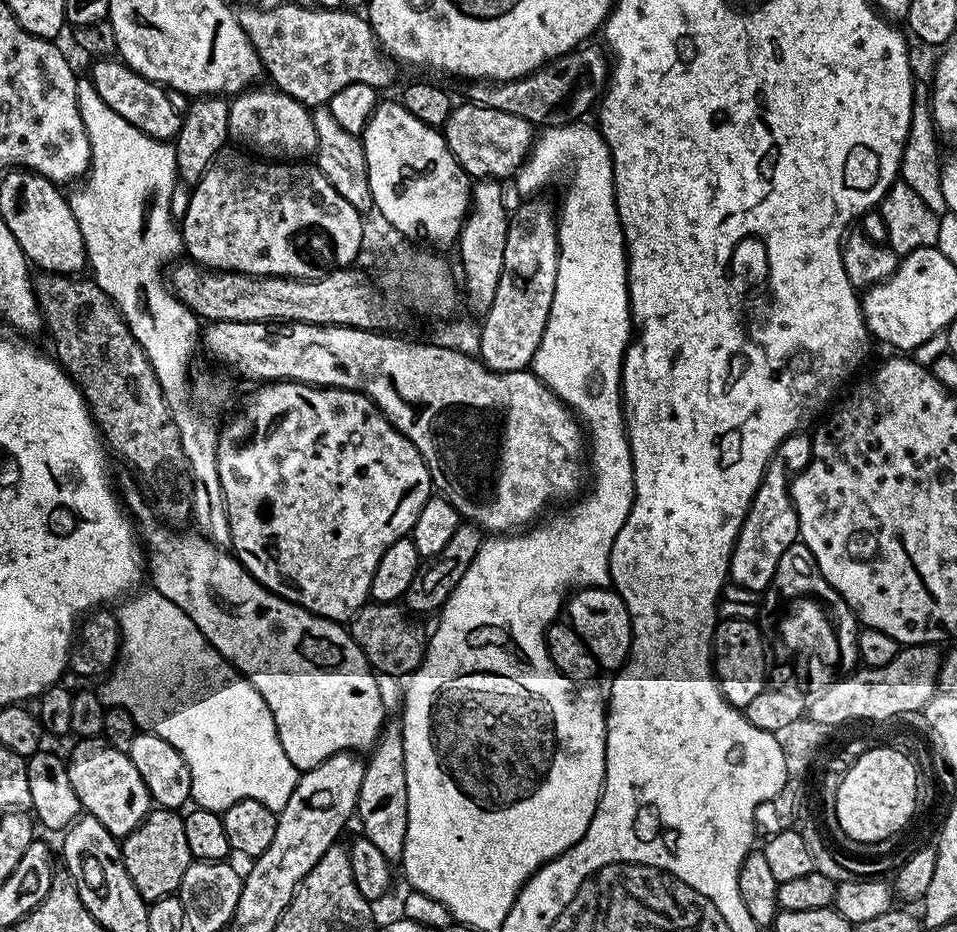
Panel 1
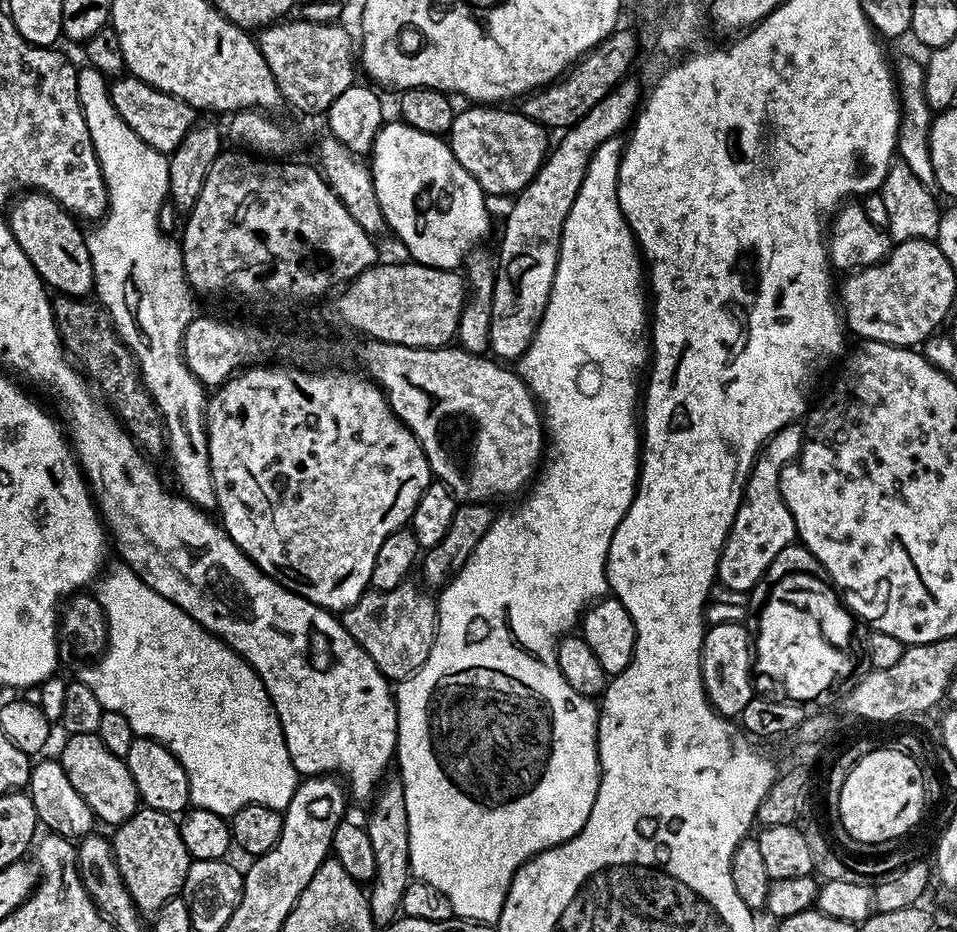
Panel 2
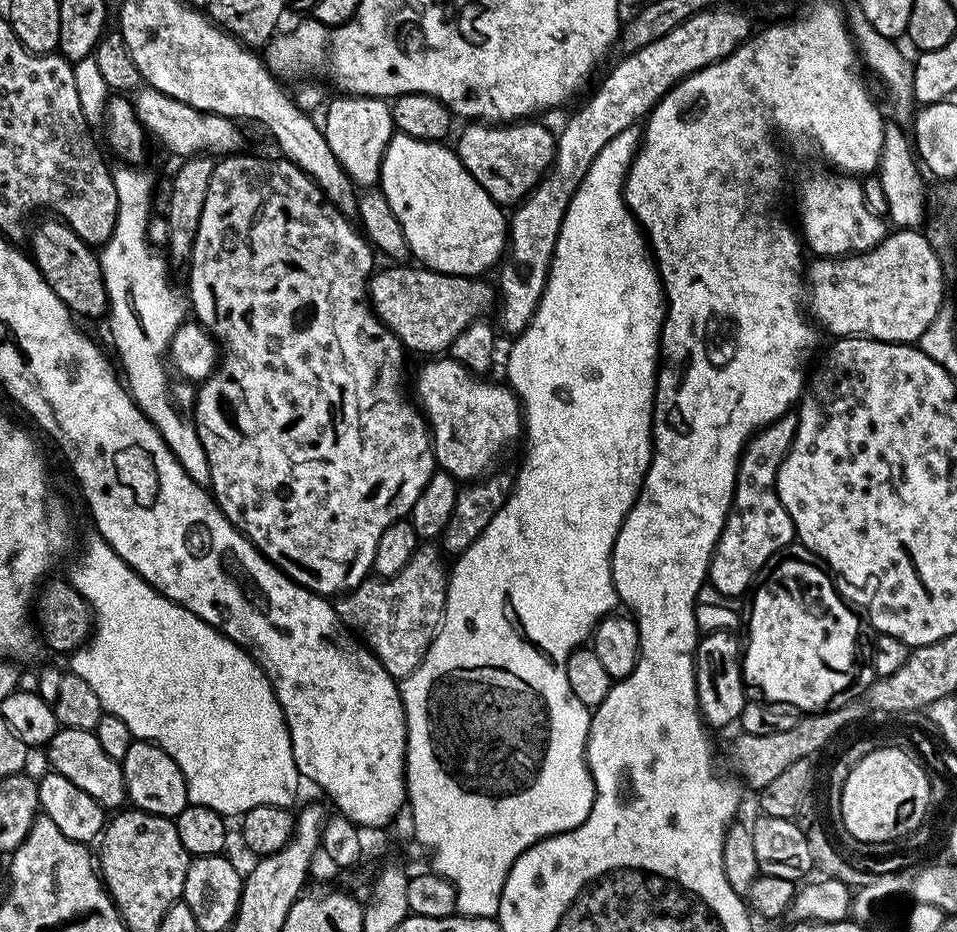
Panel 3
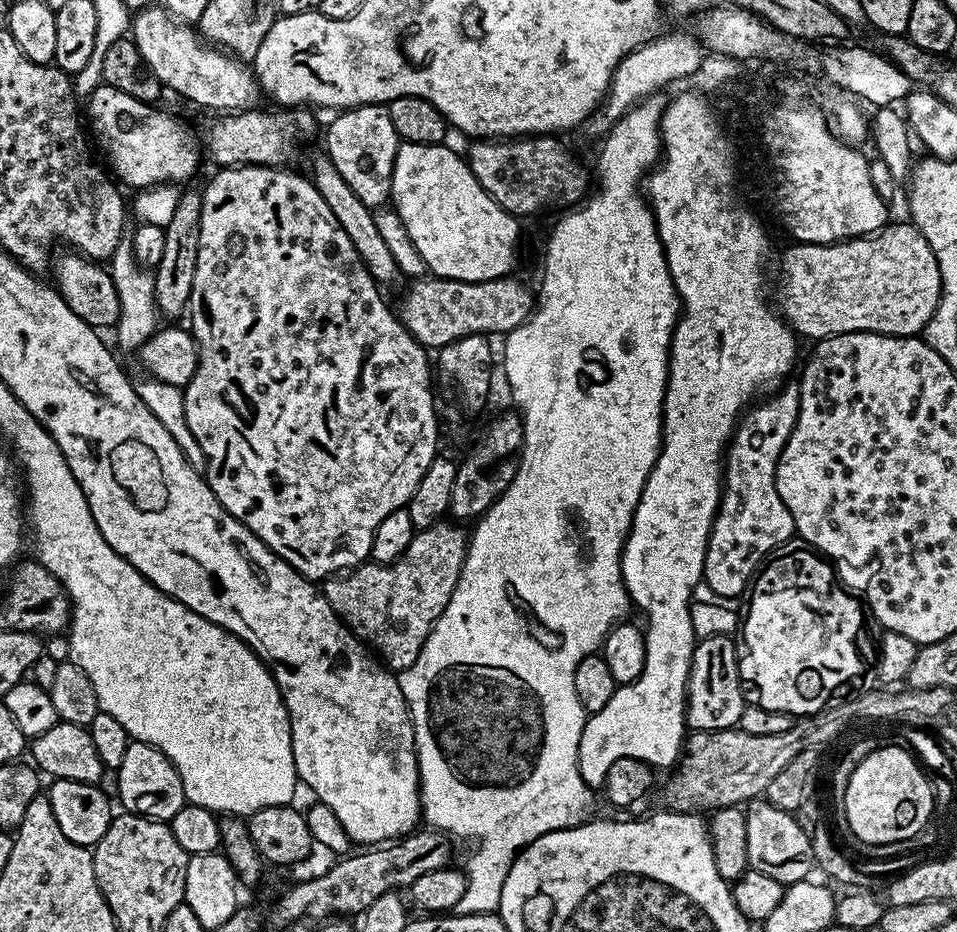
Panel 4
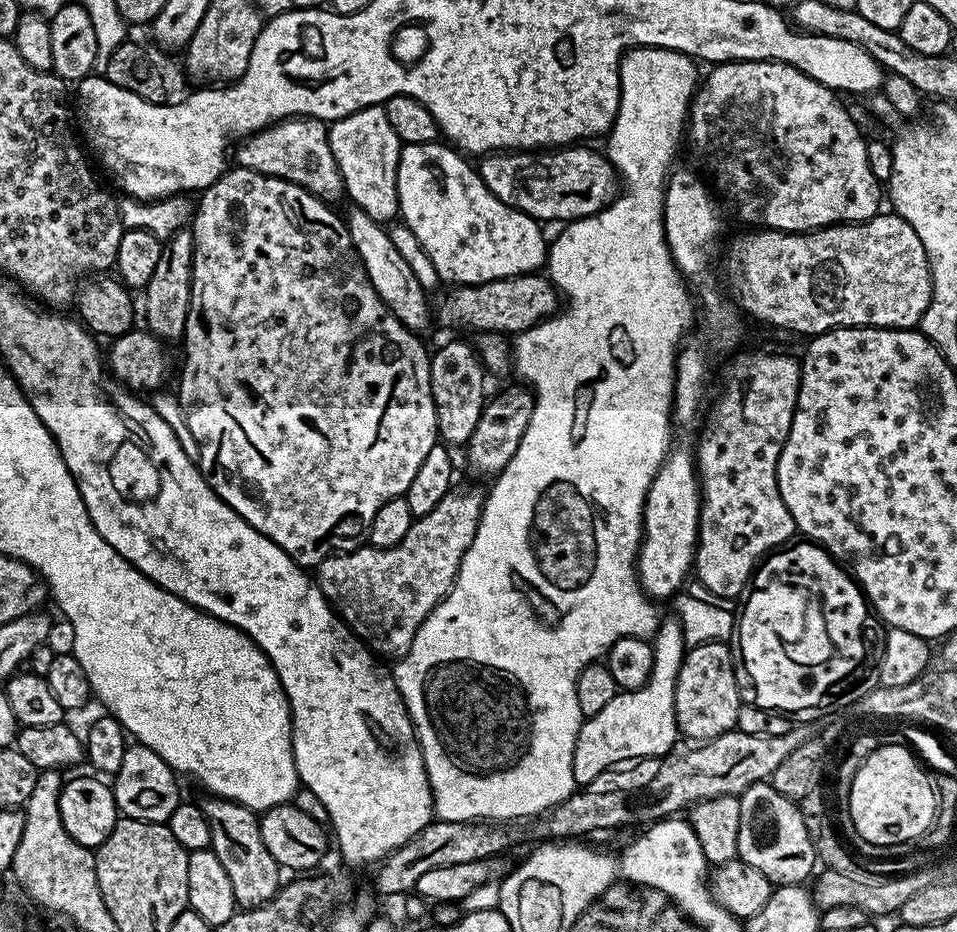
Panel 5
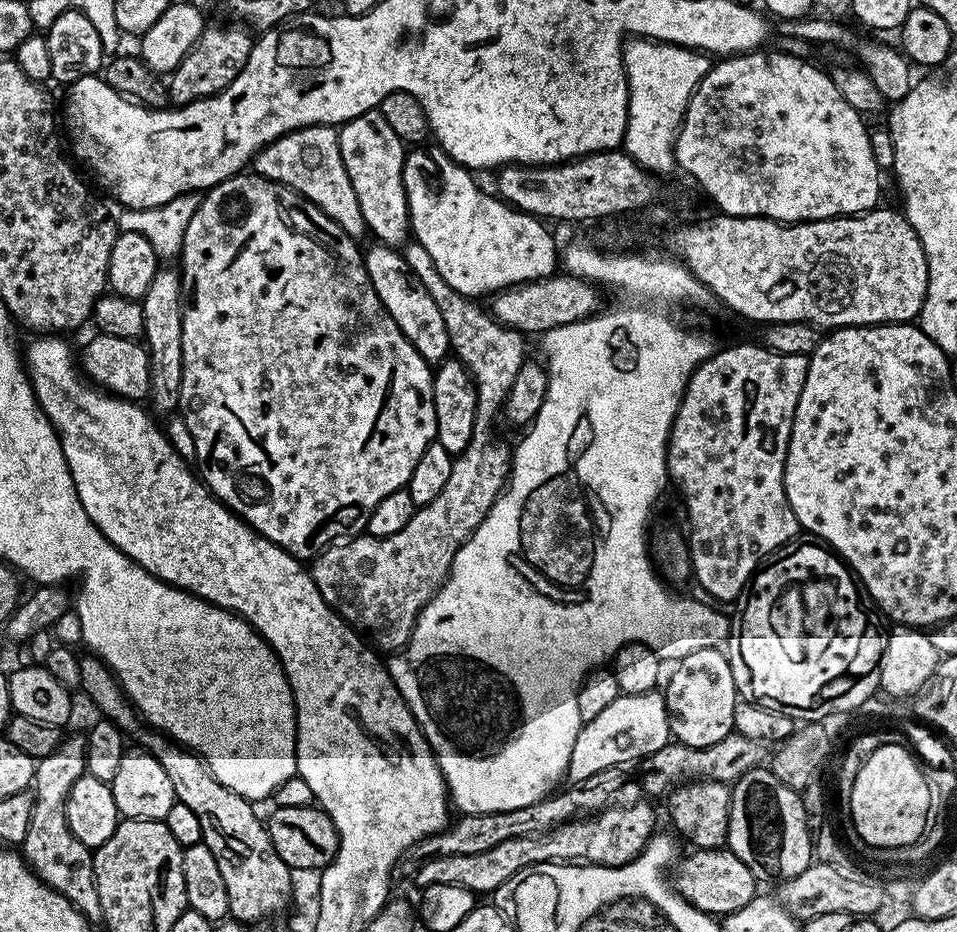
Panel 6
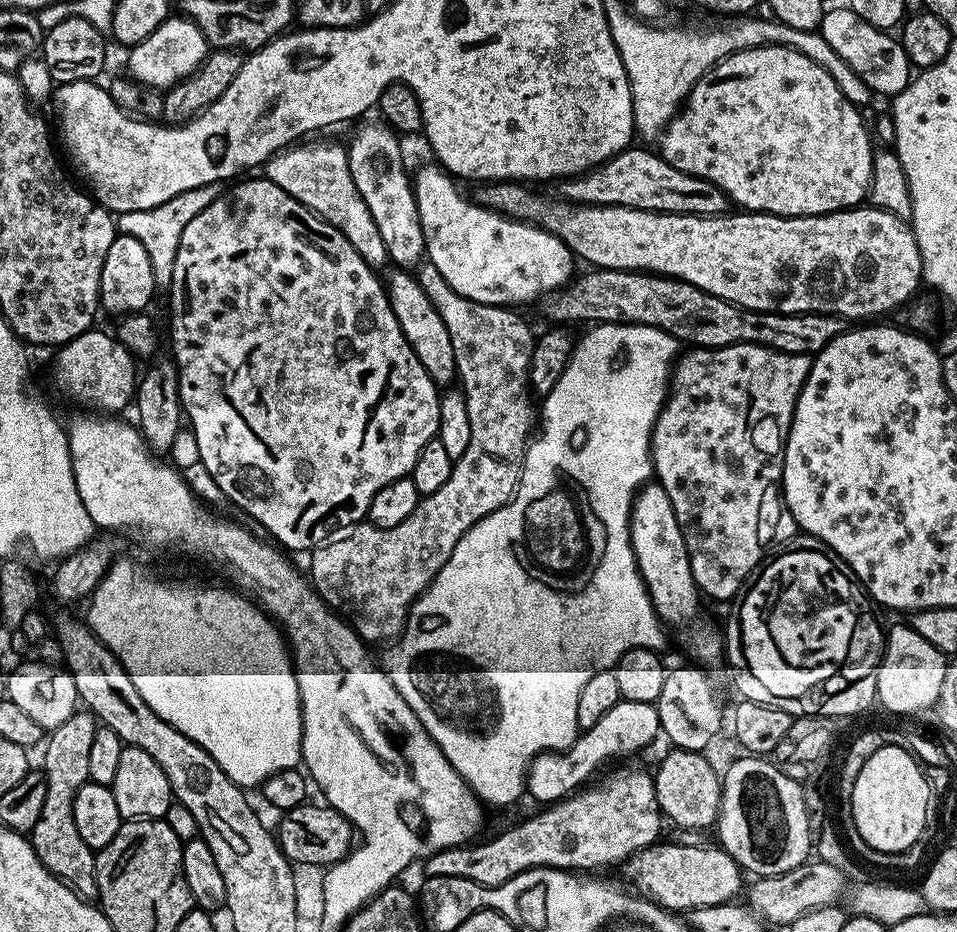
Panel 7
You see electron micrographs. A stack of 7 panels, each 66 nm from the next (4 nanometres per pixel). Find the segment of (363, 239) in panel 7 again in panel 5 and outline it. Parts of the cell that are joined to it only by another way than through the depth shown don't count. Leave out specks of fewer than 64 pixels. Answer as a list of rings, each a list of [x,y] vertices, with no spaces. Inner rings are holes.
[[[290,116],[277,120],[270,127],[255,132],[253,136],[245,136],[235,145],[235,152],[235,163],[239,167],[288,180],[325,202],[333,202],[332,200],[345,195],[342,174],[330,150],[328,124],[313,116]]]

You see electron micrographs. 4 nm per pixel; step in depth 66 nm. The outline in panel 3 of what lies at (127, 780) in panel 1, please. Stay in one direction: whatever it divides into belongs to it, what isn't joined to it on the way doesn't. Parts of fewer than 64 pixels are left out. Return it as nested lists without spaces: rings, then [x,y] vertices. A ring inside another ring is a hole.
[[[57,727],[54,738],[50,738],[46,746],[47,752],[47,767],[62,774],[62,778],[70,778],[70,782],[74,782],[78,790],[86,790],[86,794],[90,794],[90,798],[97,800],[104,809],[116,810],[125,803],[128,791],[124,785],[124,769],[121,761],[106,755],[106,750],[102,750],[95,731]]]

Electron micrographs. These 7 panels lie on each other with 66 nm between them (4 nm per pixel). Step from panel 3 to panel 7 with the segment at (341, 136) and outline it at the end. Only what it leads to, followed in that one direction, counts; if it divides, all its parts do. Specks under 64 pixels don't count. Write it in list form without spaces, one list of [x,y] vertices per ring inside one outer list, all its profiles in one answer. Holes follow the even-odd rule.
[[[383,122],[377,124],[364,124],[352,136],[352,141],[347,141],[348,165],[350,174],[354,177],[354,186],[358,186],[358,194],[369,208],[374,222],[378,226],[378,234],[382,234],[382,242],[386,242],[389,261],[404,270],[412,270],[425,259],[424,235],[418,218],[416,193],[410,172],[404,169],[404,152],[400,149],[401,137]]]

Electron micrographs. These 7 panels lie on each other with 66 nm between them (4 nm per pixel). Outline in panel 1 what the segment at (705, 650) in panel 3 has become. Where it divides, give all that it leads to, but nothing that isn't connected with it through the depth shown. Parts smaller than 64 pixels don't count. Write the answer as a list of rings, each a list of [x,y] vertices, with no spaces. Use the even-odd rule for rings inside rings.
[[[724,618],[717,623],[716,632],[712,635],[712,670],[716,678],[716,684],[720,687],[722,698],[726,698],[726,702],[730,702],[732,708],[743,710],[746,706],[750,706],[750,702],[758,694],[762,694],[762,690],[766,686],[764,680],[764,671],[769,671],[768,660],[764,657],[764,636],[761,625],[755,624],[752,618]]]

